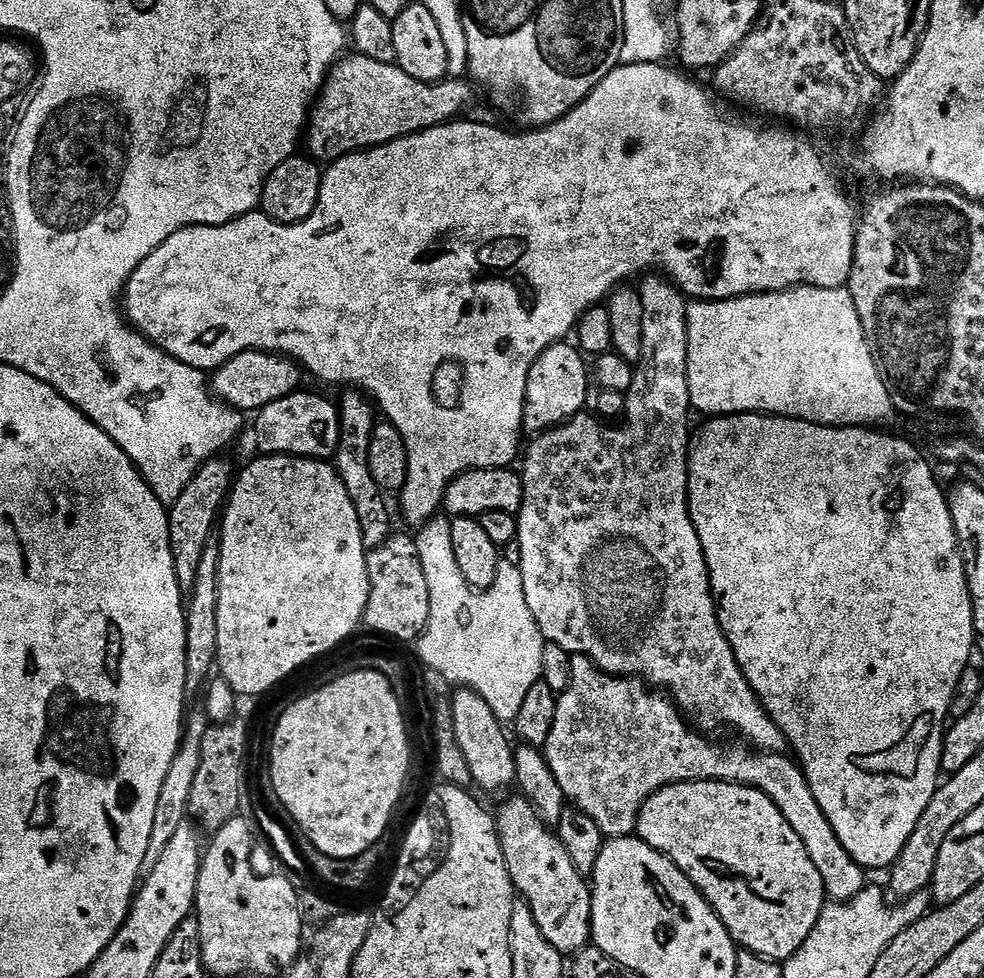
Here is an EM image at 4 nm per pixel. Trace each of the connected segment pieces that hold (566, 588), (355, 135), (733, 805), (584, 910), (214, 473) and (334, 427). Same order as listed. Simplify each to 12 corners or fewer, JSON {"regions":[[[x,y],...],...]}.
{"regions":[[[639,281],[619,422],[523,453],[547,643],[786,748],[688,512],[689,301]],[[345,55],[306,129],[331,162],[435,124],[471,102],[464,78],[418,82]],[[668,784],[635,835],[743,951],[783,962],[826,903],[762,790]],[[513,794],[494,819],[519,899],[554,950],[592,938],[592,890]],[[225,458],[207,460],[168,508],[181,589],[198,578],[234,483]],[[297,390],[255,413],[266,456],[335,457],[340,410]]]}

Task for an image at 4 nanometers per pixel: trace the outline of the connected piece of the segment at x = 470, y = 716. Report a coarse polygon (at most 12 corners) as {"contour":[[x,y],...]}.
{"contour":[[474,690],[451,693],[472,783],[512,788],[514,744]]}

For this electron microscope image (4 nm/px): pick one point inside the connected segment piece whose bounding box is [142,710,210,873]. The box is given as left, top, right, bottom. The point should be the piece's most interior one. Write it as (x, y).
(172, 811)

